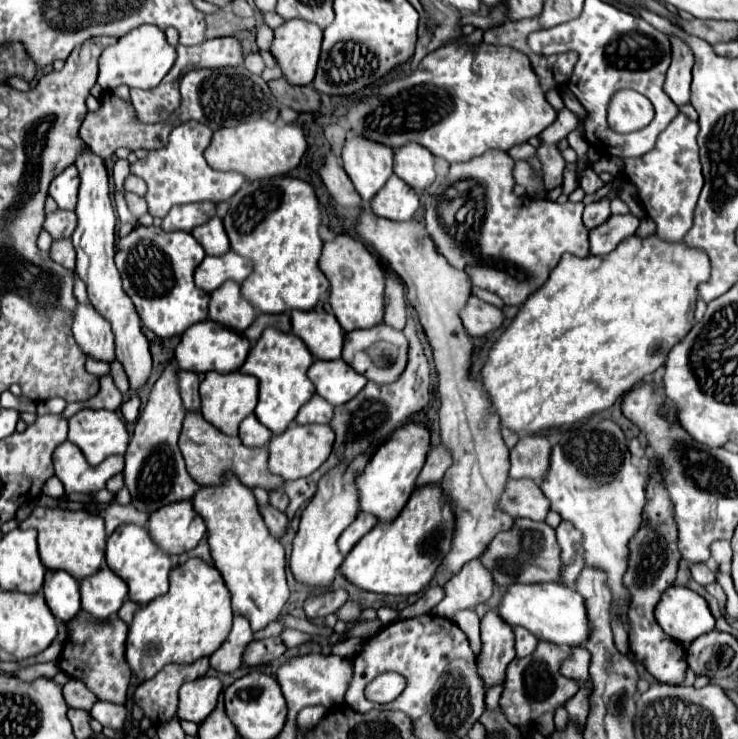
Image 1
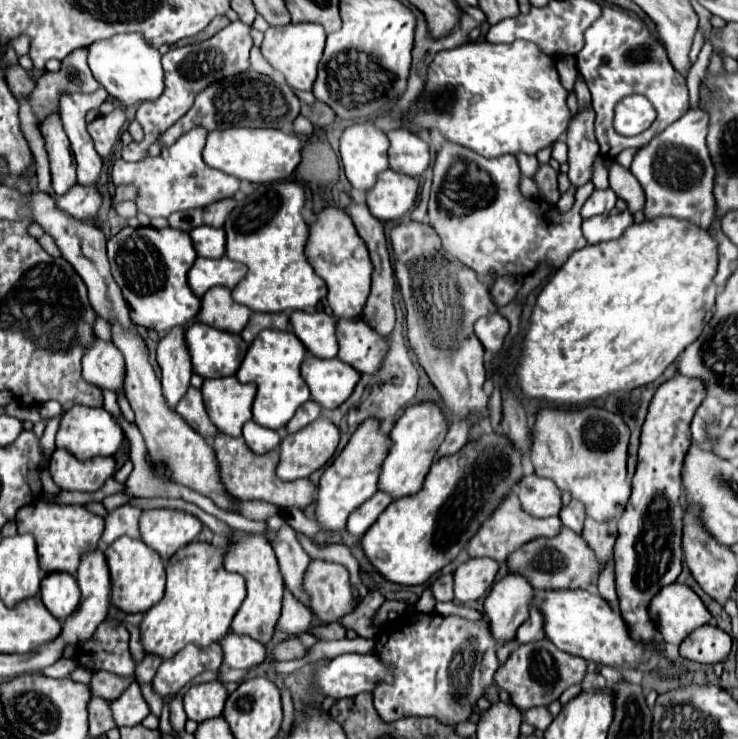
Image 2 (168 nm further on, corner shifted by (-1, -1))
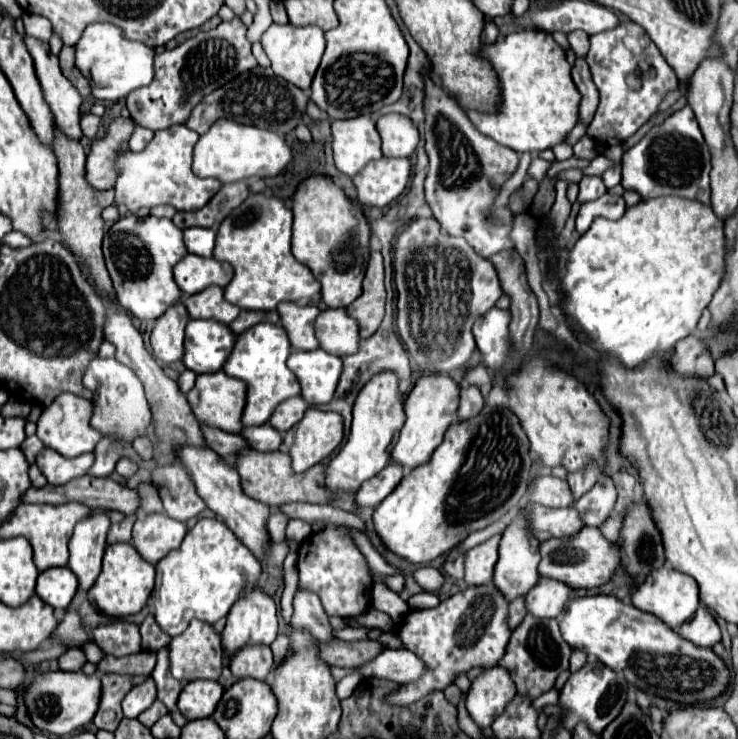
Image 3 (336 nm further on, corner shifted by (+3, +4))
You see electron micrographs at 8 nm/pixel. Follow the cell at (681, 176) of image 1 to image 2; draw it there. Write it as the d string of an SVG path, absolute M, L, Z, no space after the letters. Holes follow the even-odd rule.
M690 108L682 118L658 134L650 144L646 144L634 156L630 172L640 182L646 202L644 216L648 220L658 216L676 216L698 224L700 228L710 228L716 220L716 200L714 200L714 164L710 162L710 150L706 146L708 134L708 114Z

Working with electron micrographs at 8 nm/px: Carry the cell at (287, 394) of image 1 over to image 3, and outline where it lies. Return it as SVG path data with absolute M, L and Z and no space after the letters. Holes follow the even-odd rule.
M258 323L254 325L254 329L248 329L246 333L238 335L234 353L228 357L224 371L230 377L246 381L248 385L248 397L242 415L244 425L264 425L282 401L300 395L300 383L296 375L286 367L286 359L290 351L292 347L282 325Z

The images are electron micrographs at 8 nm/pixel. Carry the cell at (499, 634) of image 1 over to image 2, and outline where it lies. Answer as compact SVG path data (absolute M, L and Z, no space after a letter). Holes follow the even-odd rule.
M508 572L504 578L500 578L492 586L490 594L484 600L484 616L490 622L490 630L492 630L492 634L496 638L496 642L504 644L504 642L514 640L518 626L530 614L530 598L534 598L534 594L536 594L536 590L526 582L526 578L522 578L522 574L510 574Z

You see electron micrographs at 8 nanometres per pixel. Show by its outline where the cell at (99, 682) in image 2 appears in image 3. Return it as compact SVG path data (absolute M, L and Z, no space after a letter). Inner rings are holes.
M140 651L130 657L110 657L106 655L96 667L98 675L118 673L118 675L150 675L156 665L156 655L148 651Z

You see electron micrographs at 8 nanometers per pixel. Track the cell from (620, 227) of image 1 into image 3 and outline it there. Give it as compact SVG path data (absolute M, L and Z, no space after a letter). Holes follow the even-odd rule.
M602 195L598 197L598 201L590 201L586 205L580 207L580 213L576 217L576 231L582 235L588 231L590 223L596 219L596 217L606 217L606 219L620 219L626 211L626 205L624 205L624 199L622 197L616 197L616 195Z

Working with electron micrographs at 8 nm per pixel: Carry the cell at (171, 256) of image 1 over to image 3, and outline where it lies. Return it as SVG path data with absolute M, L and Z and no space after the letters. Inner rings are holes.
M120 217L104 235L104 259L118 303L138 319L158 319L172 305L180 303L182 291L174 281L174 265L186 257L182 231L170 219L158 217Z

